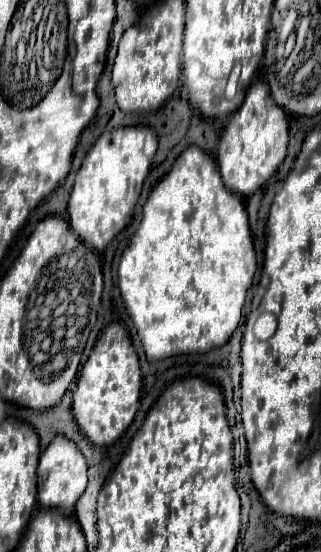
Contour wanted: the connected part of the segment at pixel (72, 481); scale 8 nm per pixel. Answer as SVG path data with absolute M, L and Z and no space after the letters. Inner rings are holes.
M56 436L50 442L50 446L42 452L40 462L38 462L38 506L42 510L56 508L56 510L64 512L66 516L70 516L74 512L76 500L84 494L84 488L88 482L86 470L88 470L88 466L86 466L82 452L78 450L78 446L64 436Z

